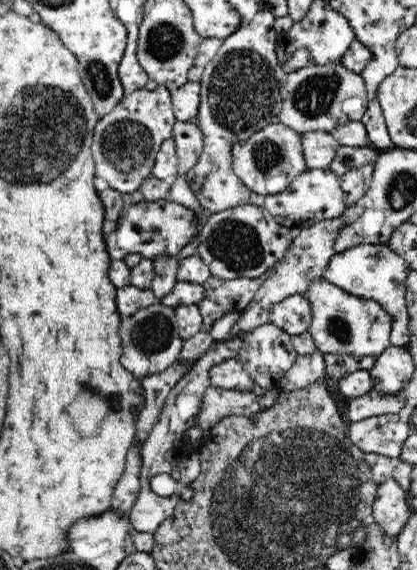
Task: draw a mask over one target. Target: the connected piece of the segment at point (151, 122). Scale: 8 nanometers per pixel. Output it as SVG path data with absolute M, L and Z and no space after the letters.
M162 85L146 86L133 91L94 127L92 156L96 176L121 193L131 193L152 177L156 153L163 140L172 137L176 116L172 109L171 92Z

